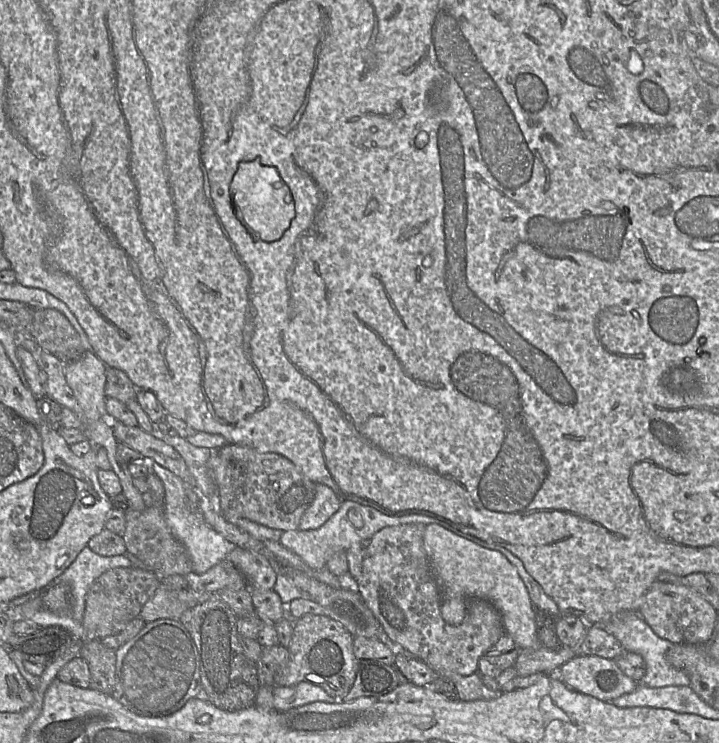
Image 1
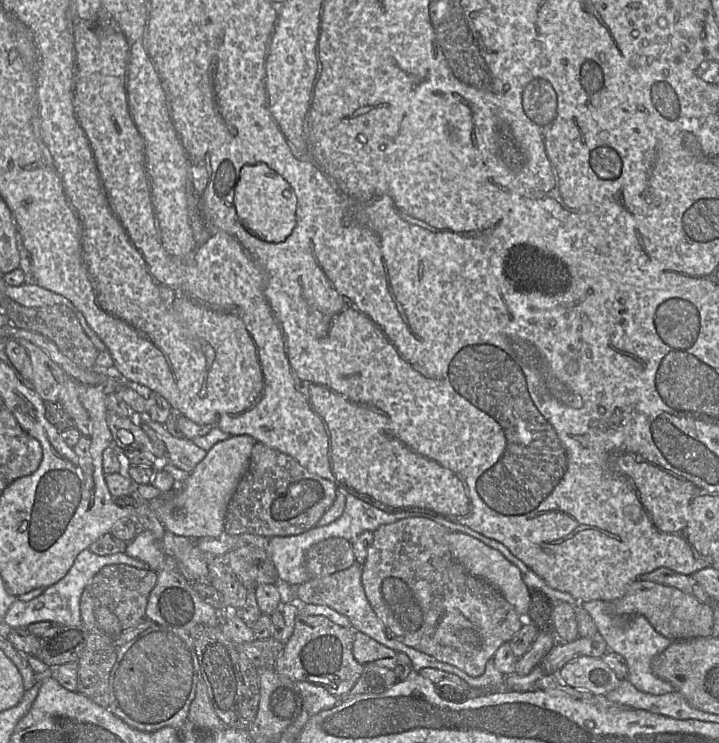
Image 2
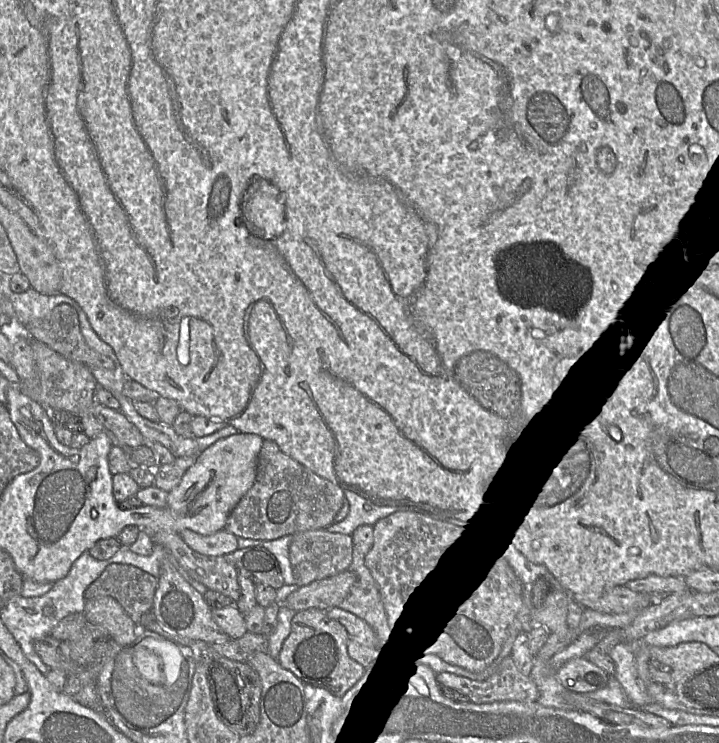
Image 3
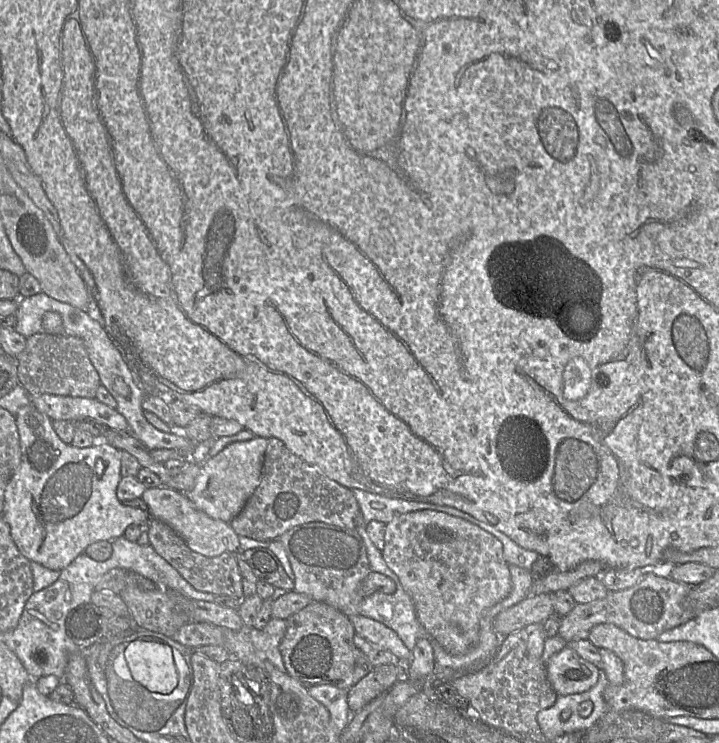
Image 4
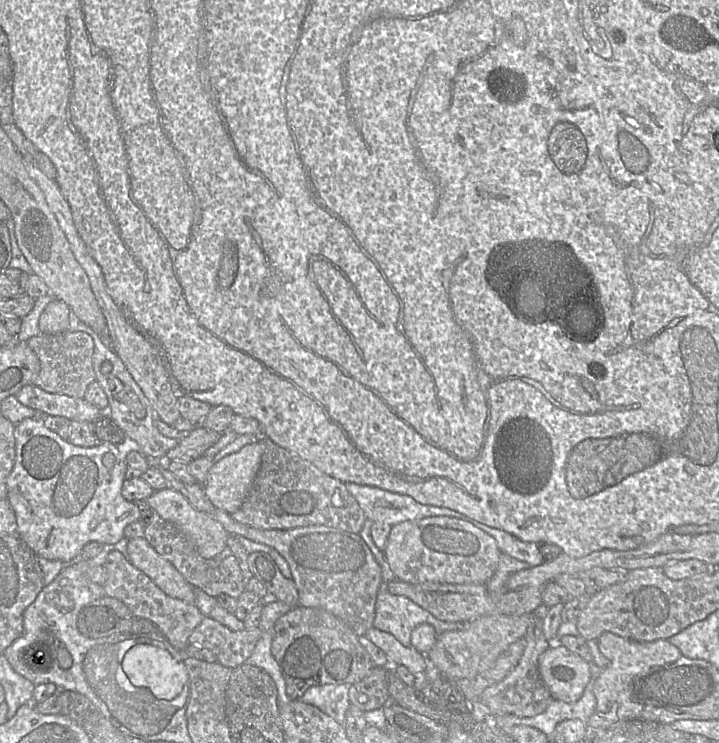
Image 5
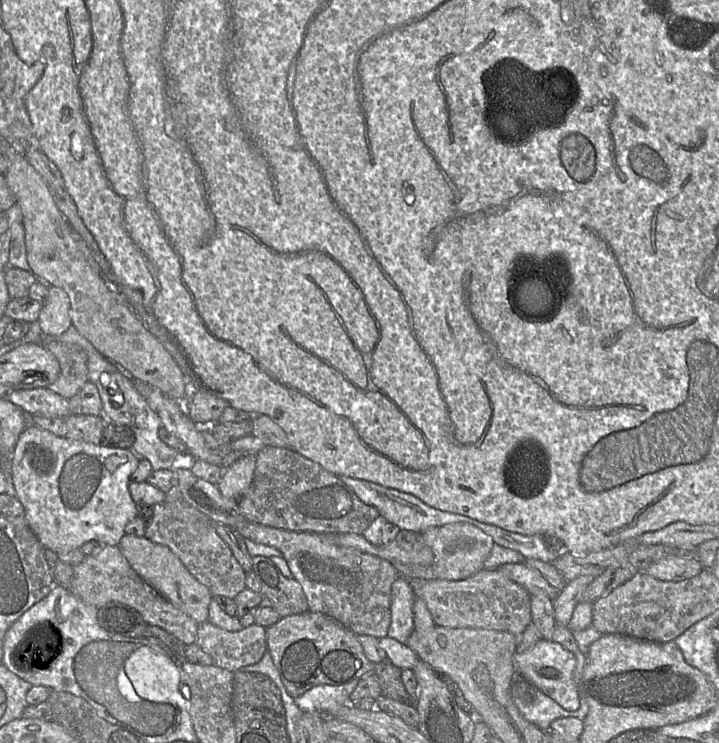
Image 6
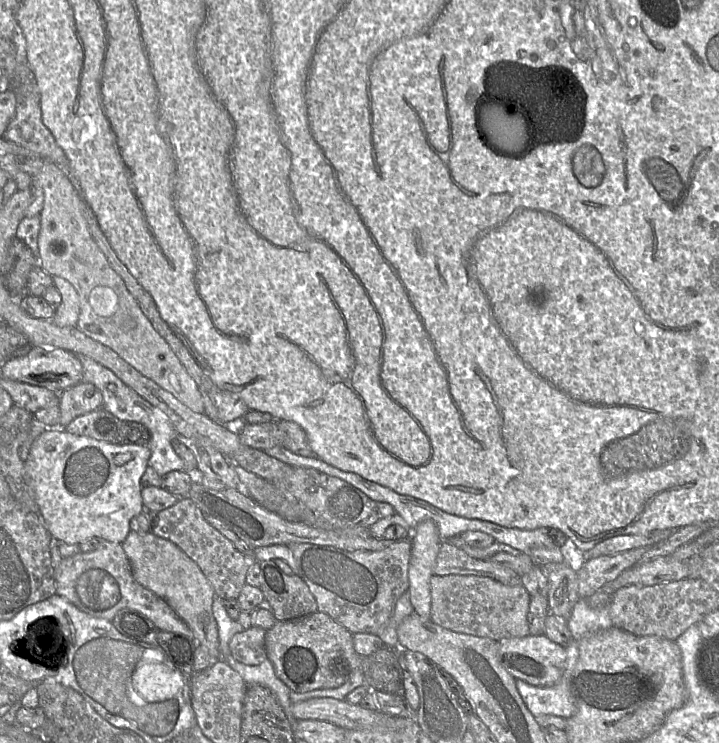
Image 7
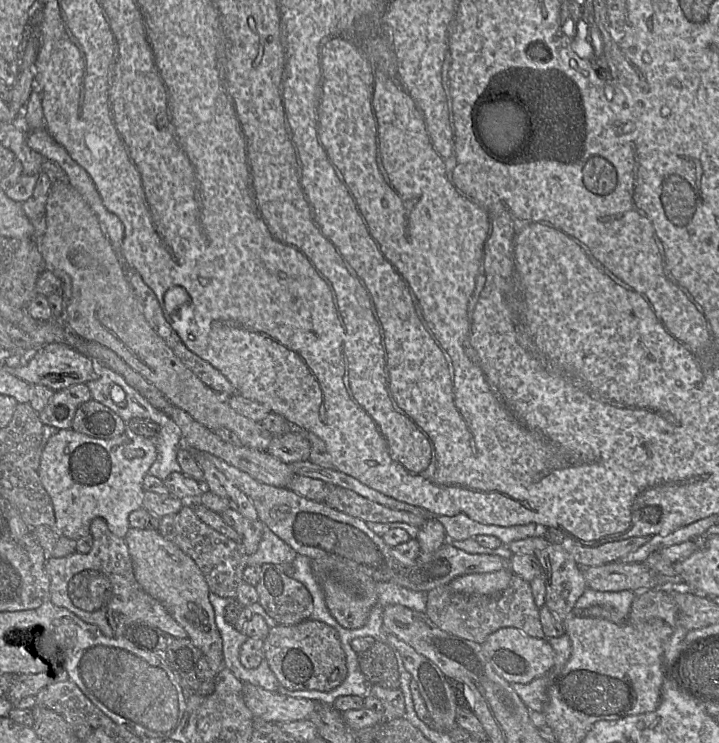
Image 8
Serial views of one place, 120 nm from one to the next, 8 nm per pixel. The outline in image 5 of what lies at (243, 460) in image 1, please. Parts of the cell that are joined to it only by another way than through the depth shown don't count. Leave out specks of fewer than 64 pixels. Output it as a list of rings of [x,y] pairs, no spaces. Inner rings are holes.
[[[260,437],[258,441],[262,445],[261,466],[242,506],[231,514],[236,522],[262,530],[322,525],[360,533],[366,516],[343,482],[268,437]]]

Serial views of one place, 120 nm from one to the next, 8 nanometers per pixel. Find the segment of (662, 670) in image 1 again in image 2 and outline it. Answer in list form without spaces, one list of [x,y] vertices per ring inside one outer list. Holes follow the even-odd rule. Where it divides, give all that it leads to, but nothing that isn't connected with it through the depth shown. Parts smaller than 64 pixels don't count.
[[[602,600],[588,601],[579,605],[590,615],[598,633],[604,638],[608,651],[615,652],[624,657],[628,665],[627,680],[638,690],[652,694],[662,695],[675,691],[667,681],[656,677],[651,671],[651,660],[662,653],[673,642],[659,634],[649,621],[642,615],[624,616],[613,613],[613,602]]]

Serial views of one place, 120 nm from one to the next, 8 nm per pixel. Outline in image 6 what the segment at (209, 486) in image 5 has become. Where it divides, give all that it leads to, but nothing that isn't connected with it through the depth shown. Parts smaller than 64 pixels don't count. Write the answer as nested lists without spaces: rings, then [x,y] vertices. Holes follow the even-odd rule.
[[[245,454],[228,468],[217,484],[221,494],[232,500],[238,500],[250,487],[256,469],[256,454]]]

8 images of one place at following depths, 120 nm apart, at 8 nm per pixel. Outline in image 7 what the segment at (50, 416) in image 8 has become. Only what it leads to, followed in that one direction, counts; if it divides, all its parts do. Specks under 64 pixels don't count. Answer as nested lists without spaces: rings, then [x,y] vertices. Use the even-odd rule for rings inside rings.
[[[80,382],[59,394],[59,428],[65,428],[76,417],[95,411],[103,406],[100,390],[92,383]]]

